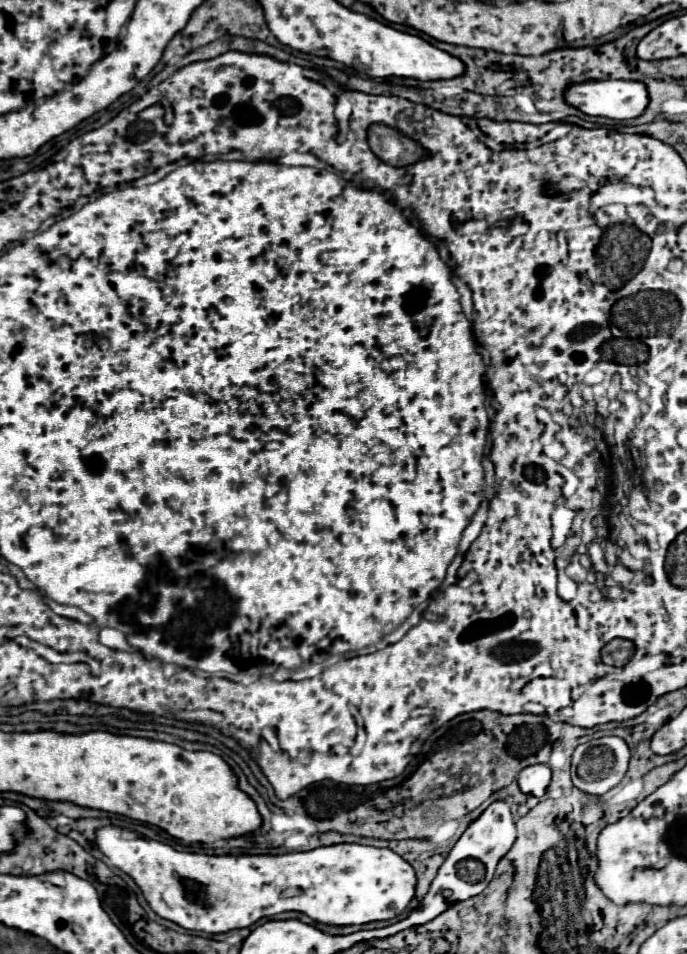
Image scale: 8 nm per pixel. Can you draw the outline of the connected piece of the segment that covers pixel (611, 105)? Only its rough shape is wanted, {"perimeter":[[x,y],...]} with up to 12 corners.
{"perimeter":[[579,82],[565,102],[583,114],[637,118],[649,104],[643,82]]}

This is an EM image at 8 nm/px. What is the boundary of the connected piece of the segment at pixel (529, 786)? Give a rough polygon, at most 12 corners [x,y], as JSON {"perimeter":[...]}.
{"perimeter":[[545,764],[527,766],[517,782],[523,794],[541,798],[551,782]]}

